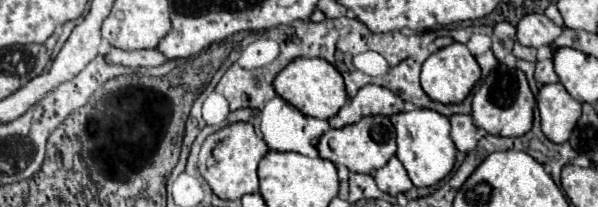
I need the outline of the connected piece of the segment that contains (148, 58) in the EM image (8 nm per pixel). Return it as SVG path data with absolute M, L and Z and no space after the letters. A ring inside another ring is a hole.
M114 48L110 54L106 54L106 60L110 64L122 64L130 68L138 66L160 66L166 62L166 56L160 50L120 50Z

